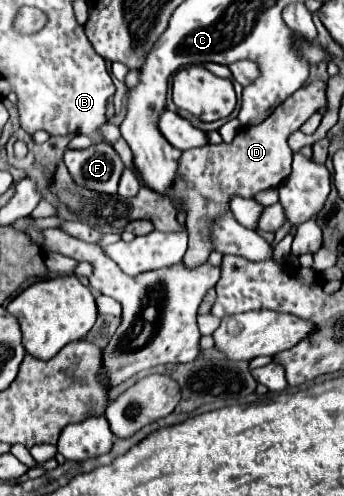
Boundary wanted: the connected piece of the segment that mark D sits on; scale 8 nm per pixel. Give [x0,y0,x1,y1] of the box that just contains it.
[167,82,327,266]

